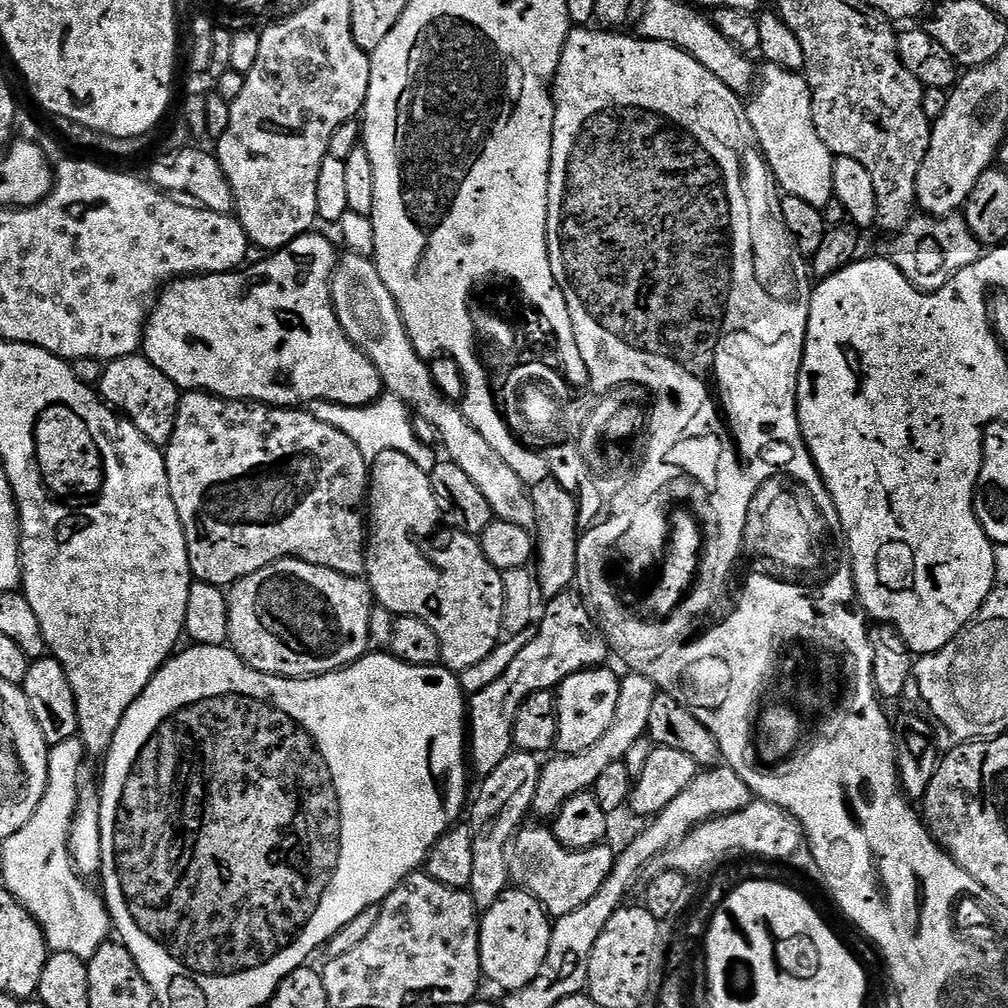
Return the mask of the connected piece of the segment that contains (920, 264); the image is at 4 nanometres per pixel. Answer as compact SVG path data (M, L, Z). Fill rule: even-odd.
M913 215L902 231L895 233L890 259L896 264L911 284L921 290L941 288L966 266L974 266L982 255L980 239L973 234L963 215L929 216Z

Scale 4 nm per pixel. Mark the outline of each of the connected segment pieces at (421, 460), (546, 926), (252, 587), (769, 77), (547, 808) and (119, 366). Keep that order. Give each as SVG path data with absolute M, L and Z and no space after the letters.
M382 394L374 402L366 406L342 406L338 402L329 400L315 400L310 405L310 411L318 422L326 422L326 426L334 426L334 430L342 430L358 450L362 450L365 460L371 462L378 458L378 454L386 454L386 450L398 450L398 454L406 454L418 470L429 474L434 470L438 455L422 437L416 433L412 425L413 413L408 405L404 404L397 396Z
M509 890L503 892L483 913L480 921L480 966L488 976L508 992L517 992L536 976L541 975L552 937L552 924L547 912L529 892Z
M285 558L276 560L270 566L242 578L236 584L231 585L227 593L228 609L230 610L230 634L228 644L232 651L242 657L247 664L259 672L269 672L271 676L287 676L289 678L307 678L310 676L325 676L328 672L337 672L339 668L346 668L356 663L369 651L368 639L370 638L370 616L374 607L372 587L367 579L358 576L347 576L338 570L330 570L326 566L314 566L305 560L293 560Z
M765 63L760 70L759 86L747 103L747 116L756 132L757 145L764 153L779 189L803 198L812 206L825 209L833 201L835 157L814 129L812 91L807 77Z
M637 672L625 675L620 682L620 693L618 694L618 710L614 714L614 722L610 722L610 730L598 738L590 750L579 752L577 756L557 755L557 760L552 760L544 769L538 772L538 790L534 790L534 802L532 812L535 815L555 817L562 805L574 794L587 792L598 782L602 770L614 766L614 762L623 760L624 756L634 746L634 742L645 739L650 722L650 710L654 707L654 698L658 689L650 678L646 678Z
M137 354L107 361L98 392L105 404L123 413L151 444L167 446L170 442L182 392L147 356Z

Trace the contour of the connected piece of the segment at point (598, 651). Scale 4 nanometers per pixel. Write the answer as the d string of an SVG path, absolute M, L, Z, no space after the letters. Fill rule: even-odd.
M569 590L561 596L551 597L535 629L536 637L528 640L516 652L516 657L504 668L497 680L485 688L471 693L466 704L466 752L473 773L496 774L501 771L504 759L514 752L512 735L518 710L526 698L539 692L552 692L559 688L570 674L587 668L599 668L610 656L610 645L604 638L595 615L590 611L579 591Z

